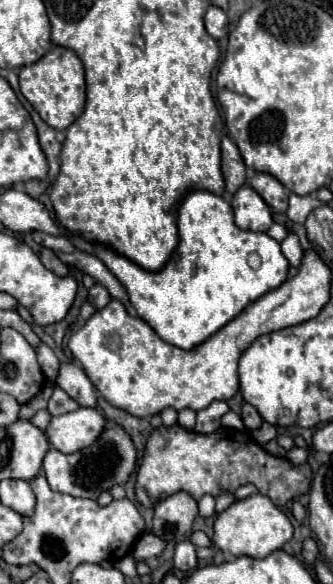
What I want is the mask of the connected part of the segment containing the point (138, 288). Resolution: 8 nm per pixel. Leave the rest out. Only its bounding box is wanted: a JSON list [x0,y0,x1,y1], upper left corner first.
[67,192,289,350]

